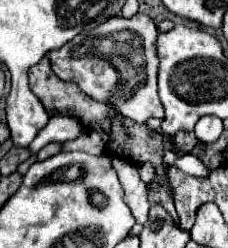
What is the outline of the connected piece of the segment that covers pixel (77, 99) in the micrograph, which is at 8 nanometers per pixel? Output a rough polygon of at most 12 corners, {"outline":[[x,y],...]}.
{"outline":[[49,59],[29,69],[29,89],[49,117],[71,115],[87,131],[107,105],[61,81]]}

